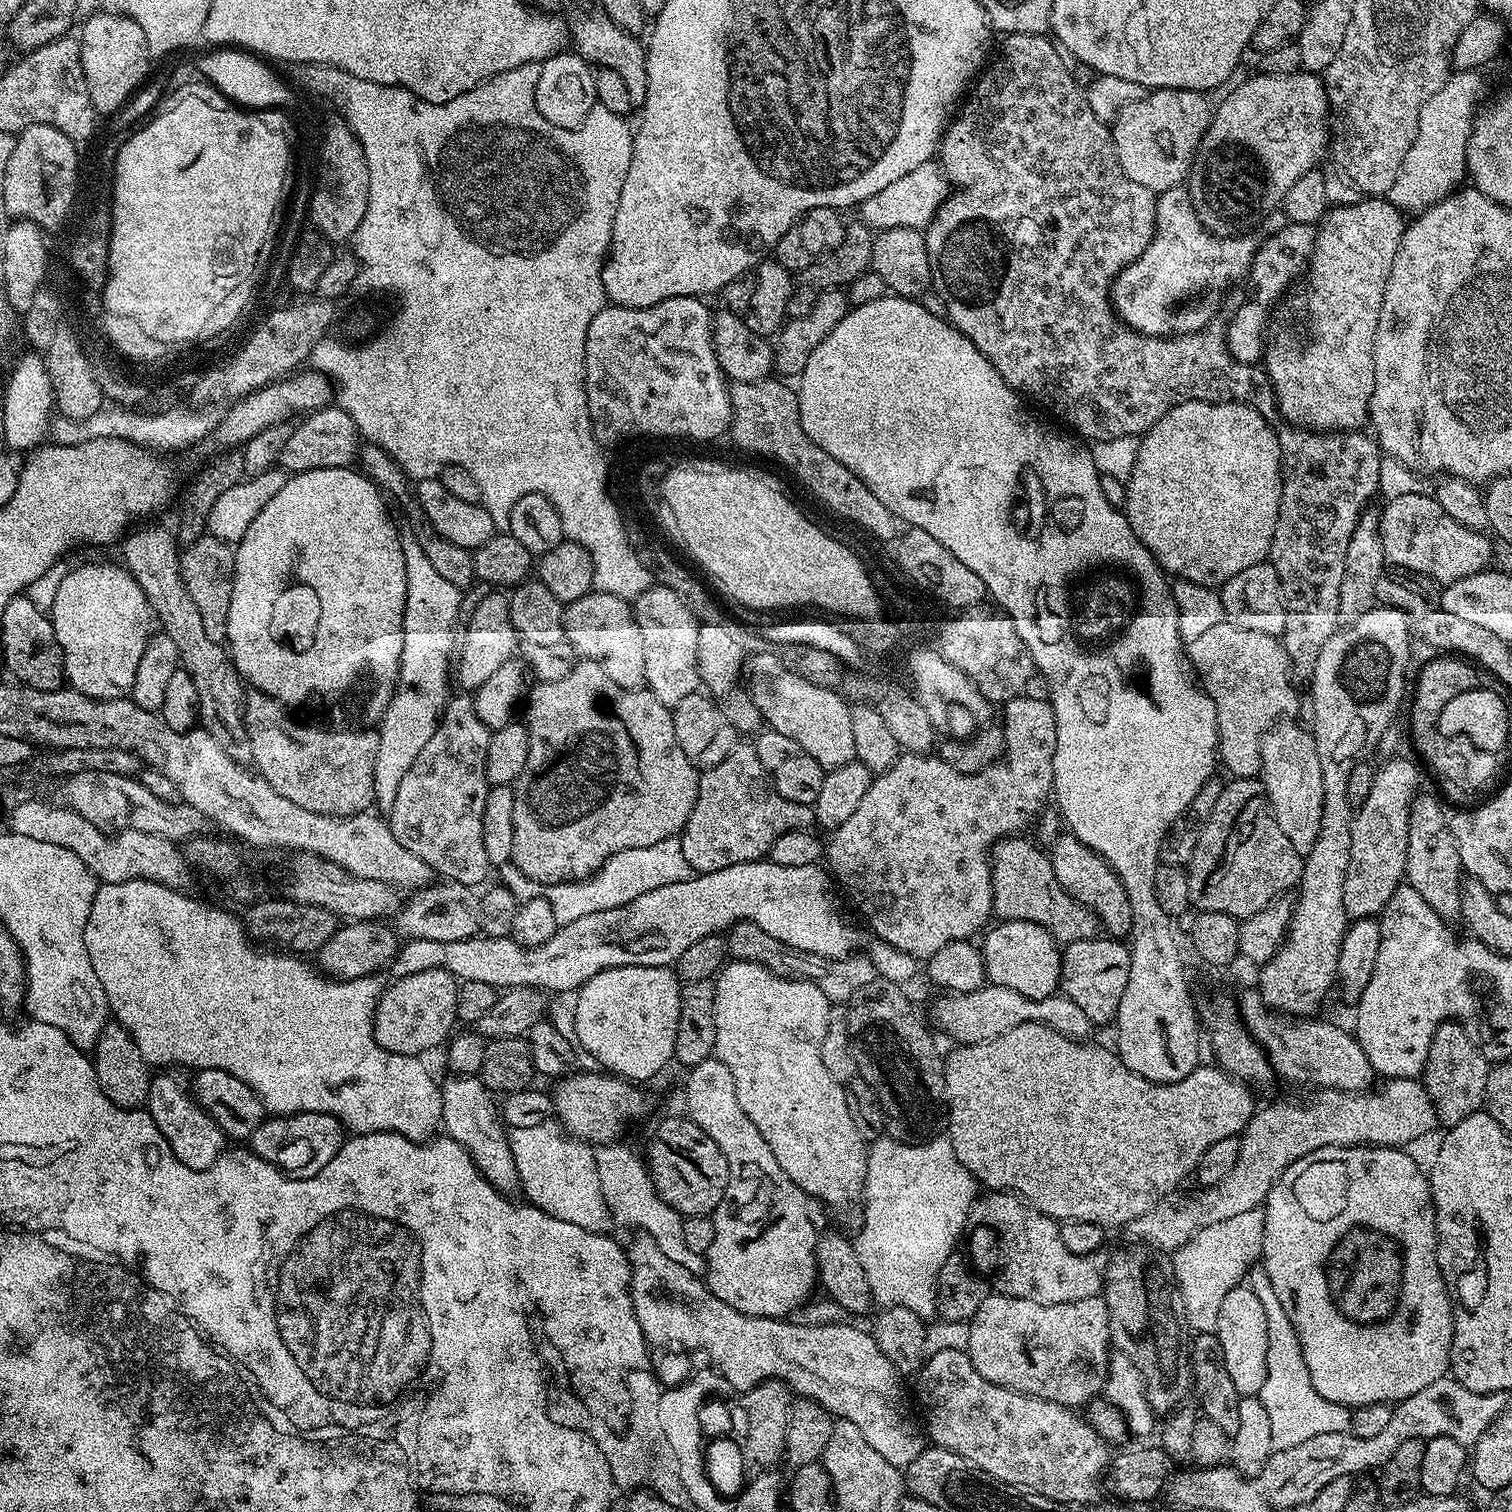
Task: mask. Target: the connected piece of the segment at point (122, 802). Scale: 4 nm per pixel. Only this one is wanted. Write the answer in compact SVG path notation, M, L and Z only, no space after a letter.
M97 772L76 773L67 777L60 788L64 807L82 814L86 822L98 826L103 832L109 834L130 830L142 830L146 834L158 834L167 840L187 842L194 836L201 835L204 827L209 827L210 821L202 814L202 810L194 810L189 804L171 804L163 801L156 794L142 784L135 775Z

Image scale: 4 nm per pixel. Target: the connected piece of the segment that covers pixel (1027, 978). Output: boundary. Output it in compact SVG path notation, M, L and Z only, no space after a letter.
M1002 920L993 923L983 933L982 939L984 939L982 951L984 953L984 966L988 975L987 983L1006 986L1010 990L1015 990L1017 994L1035 1000L1057 995L1060 988L1060 954L1062 948L1042 926L1025 920Z

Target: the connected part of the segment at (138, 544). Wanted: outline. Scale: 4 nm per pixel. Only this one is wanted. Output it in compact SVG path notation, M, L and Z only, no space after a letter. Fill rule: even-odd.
M147 524L140 526L145 528L137 527L123 537L123 567L138 582L142 594L148 600L151 615L160 619L159 627L172 639L174 646L178 646L181 665L189 672L197 690L199 727L210 733L214 742L218 742L222 750L230 754L230 758L242 765L251 765L250 734L246 734L244 725L245 681L232 665L227 647L211 640L202 626L198 606L194 606L180 573L181 549L177 537L156 524Z

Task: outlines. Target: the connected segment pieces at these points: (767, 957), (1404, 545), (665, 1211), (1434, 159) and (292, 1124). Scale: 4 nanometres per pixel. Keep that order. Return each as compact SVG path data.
M740 920L728 929L726 939L728 955L732 960L754 962L774 975L785 976L788 980L809 980L811 984L817 984L823 990L829 1002L851 1001L852 996L858 994L858 990L862 990L862 986L870 986L870 982L878 979L871 955L853 954L842 960L828 960L824 956L800 952L797 948L778 942L778 938L770 938L766 930L754 926L754 922L749 920Z
M1424 492L1402 494L1402 498L1394 498L1383 506L1380 541L1385 561L1393 569L1431 576L1437 585L1443 586L1470 578L1470 574L1478 574L1491 565L1488 563L1492 560L1493 541L1483 531L1454 522L1454 518L1442 510L1435 495Z
M620 1142L597 1145L593 1152L598 1169L600 1193L611 1212L613 1223L619 1227L622 1225L638 1228L637 1231L652 1236L666 1258L678 1262L695 1276L703 1277L707 1273L707 1259L694 1254L686 1246L685 1219L668 1203L662 1202L657 1191L654 1190L653 1180L649 1177L645 1161L641 1157L639 1159L628 1147L620 1145Z
M1453 71L1449 75L1448 81L1442 86L1442 90L1430 94L1428 101L1422 106L1418 118L1418 134L1402 162L1402 170L1398 174L1394 186L1390 186L1390 190L1386 194L1386 199L1401 212L1419 214L1431 204L1437 204L1438 201L1445 200L1446 197L1452 195L1465 183L1468 170L1466 150L1468 149L1468 139L1472 133L1472 122L1475 120L1478 111L1476 99L1480 96L1480 76L1479 71Z
M295 1112L292 1116L265 1118L250 1137L250 1151L270 1162L276 1169L294 1180L314 1178L322 1166L330 1162L344 1145L346 1129L337 1116L328 1112Z

